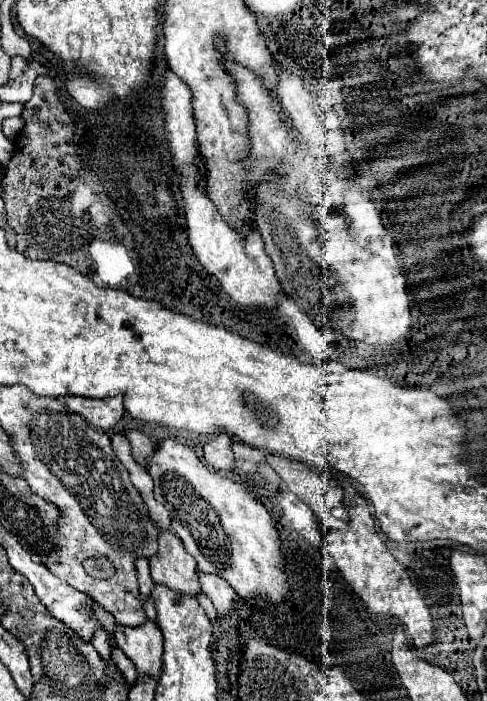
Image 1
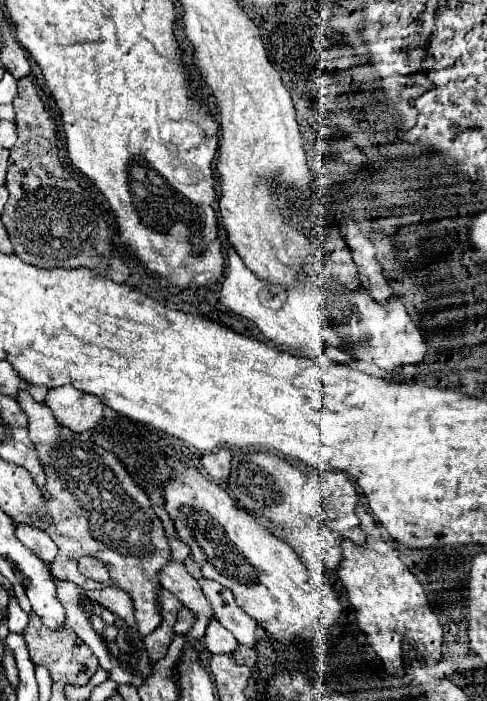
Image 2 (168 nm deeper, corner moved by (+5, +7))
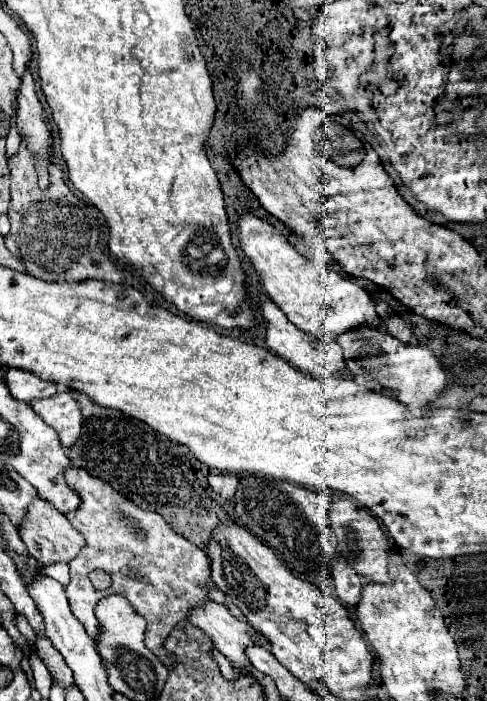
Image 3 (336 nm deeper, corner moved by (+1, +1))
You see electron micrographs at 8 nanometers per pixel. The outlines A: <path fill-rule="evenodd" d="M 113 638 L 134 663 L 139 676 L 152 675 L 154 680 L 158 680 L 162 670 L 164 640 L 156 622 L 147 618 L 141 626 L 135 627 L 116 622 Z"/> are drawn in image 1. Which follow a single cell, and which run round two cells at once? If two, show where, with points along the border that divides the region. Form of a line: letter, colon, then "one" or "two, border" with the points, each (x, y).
A: one

